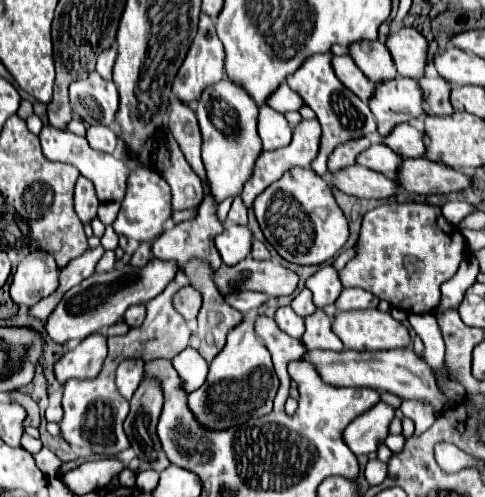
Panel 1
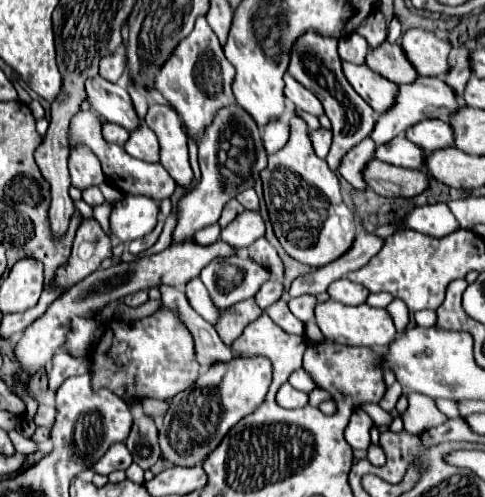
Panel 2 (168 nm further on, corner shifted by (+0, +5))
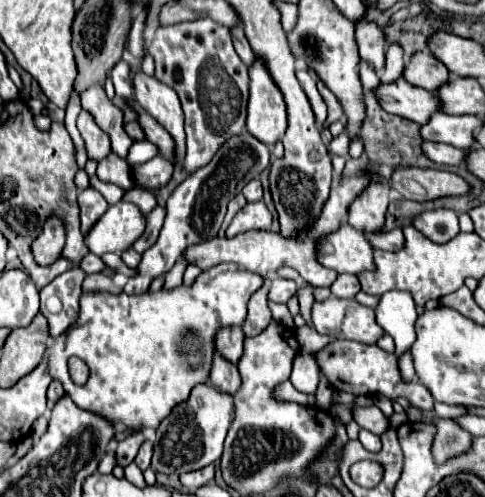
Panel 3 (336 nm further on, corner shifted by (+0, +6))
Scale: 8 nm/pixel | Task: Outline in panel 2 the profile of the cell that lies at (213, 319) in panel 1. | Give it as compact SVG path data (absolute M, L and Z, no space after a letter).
M245 299L229 307L229 311L221 311L221 323L217 323L217 333L221 333L221 339L225 339L225 345L231 345L249 323L259 319L261 313L263 311L253 299Z

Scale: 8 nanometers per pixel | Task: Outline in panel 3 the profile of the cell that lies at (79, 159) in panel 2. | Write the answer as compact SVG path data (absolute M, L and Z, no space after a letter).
M81 110L79 118L77 118L77 128L79 128L81 138L85 142L87 158L101 162L111 152L111 144L109 144L107 134L97 128L97 124L91 118L91 114L87 114L85 110Z

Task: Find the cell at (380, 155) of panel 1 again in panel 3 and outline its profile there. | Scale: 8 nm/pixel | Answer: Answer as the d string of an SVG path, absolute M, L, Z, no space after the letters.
M421 142L421 152L435 164L461 164L467 154L467 150L457 150L439 142Z

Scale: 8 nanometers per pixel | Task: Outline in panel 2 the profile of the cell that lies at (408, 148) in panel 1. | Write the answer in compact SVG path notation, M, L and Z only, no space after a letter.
M427 119L407 129L407 139L423 147L427 153L453 145L453 129L447 121Z

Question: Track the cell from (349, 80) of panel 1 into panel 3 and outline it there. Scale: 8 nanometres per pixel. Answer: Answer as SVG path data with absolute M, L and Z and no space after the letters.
M397 78L389 84L379 84L373 92L385 112L417 124L425 124L429 116L437 112L437 96L423 88L411 86L403 78Z

